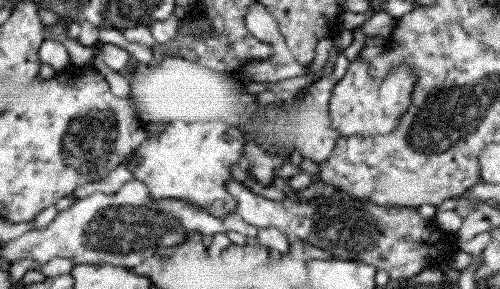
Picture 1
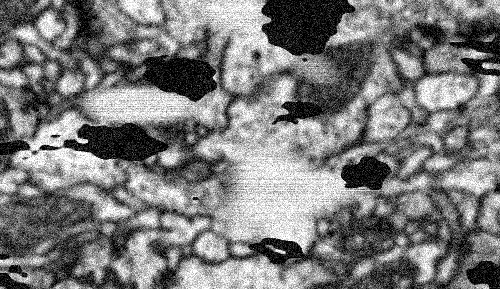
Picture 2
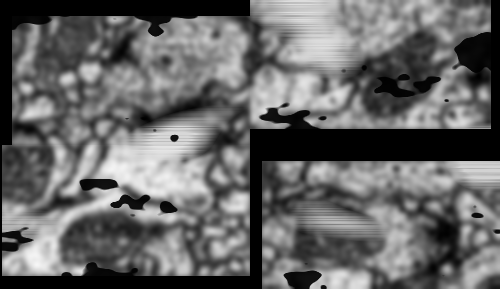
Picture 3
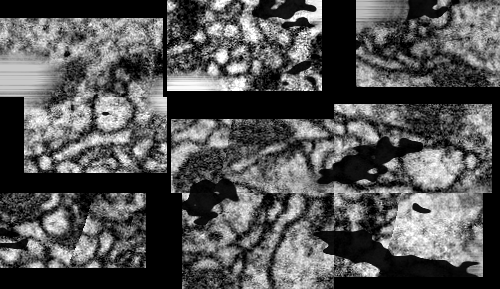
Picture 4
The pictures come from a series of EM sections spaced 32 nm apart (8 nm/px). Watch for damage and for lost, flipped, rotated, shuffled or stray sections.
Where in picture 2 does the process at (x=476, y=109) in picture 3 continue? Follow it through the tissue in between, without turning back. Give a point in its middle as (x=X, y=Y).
(x=387, y=117)

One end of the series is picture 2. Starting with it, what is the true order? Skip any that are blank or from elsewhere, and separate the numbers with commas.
2, 4, 1, 3

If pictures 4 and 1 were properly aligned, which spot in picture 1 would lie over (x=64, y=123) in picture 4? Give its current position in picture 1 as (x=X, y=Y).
(x=446, y=174)

